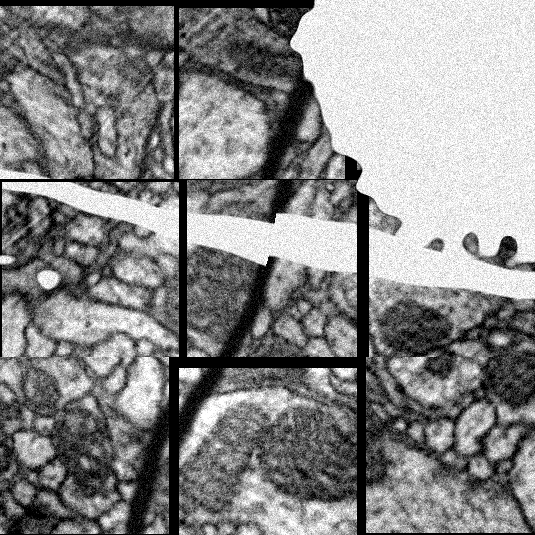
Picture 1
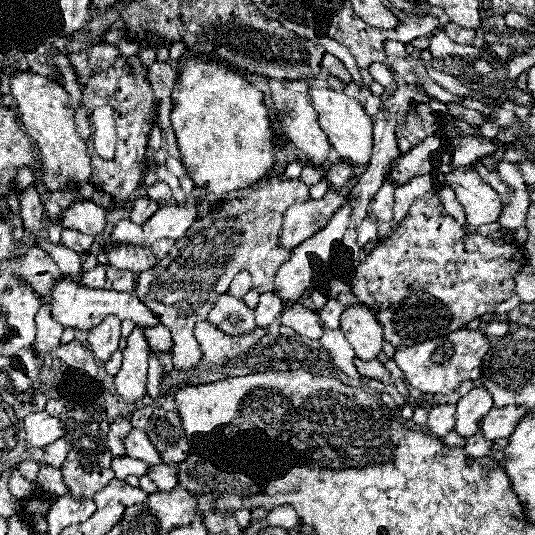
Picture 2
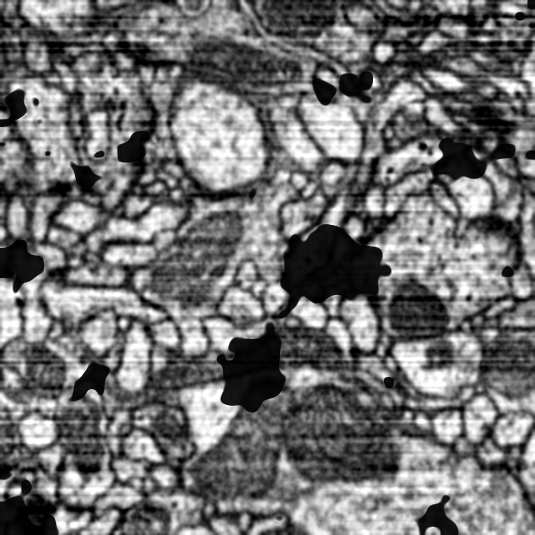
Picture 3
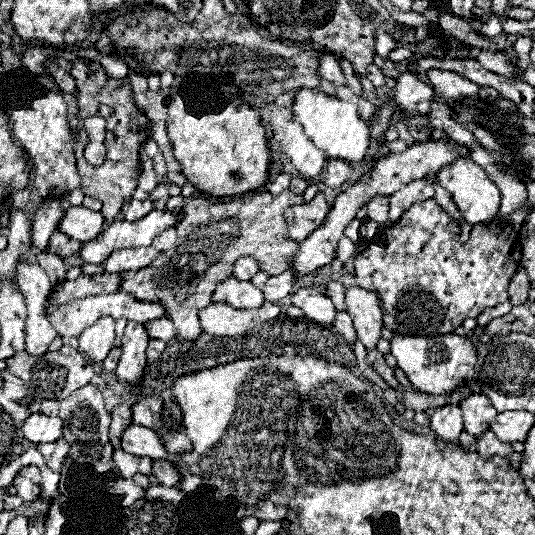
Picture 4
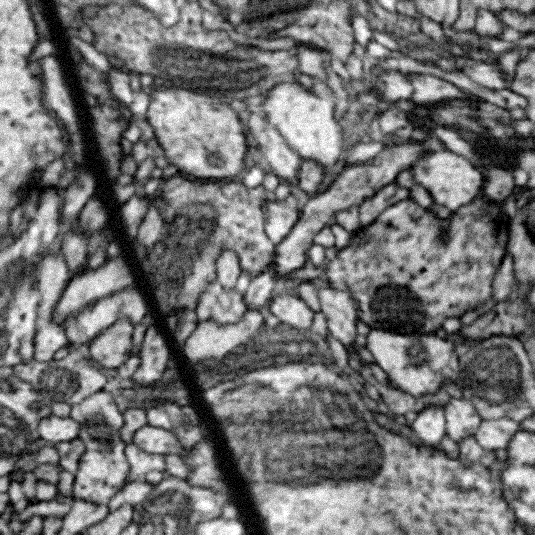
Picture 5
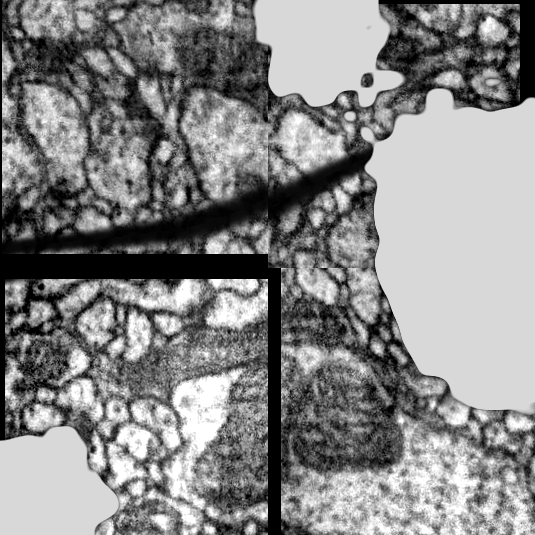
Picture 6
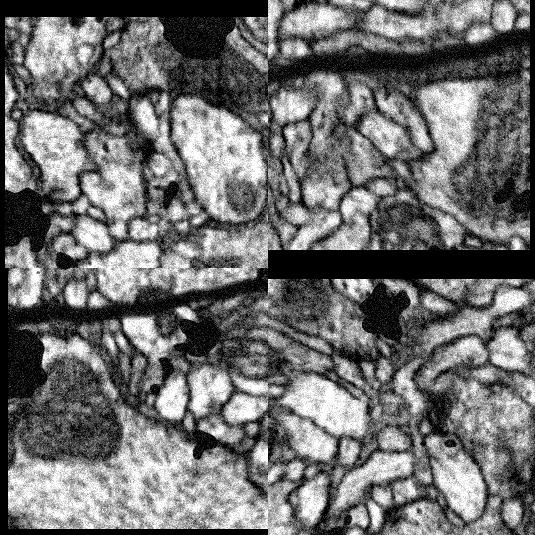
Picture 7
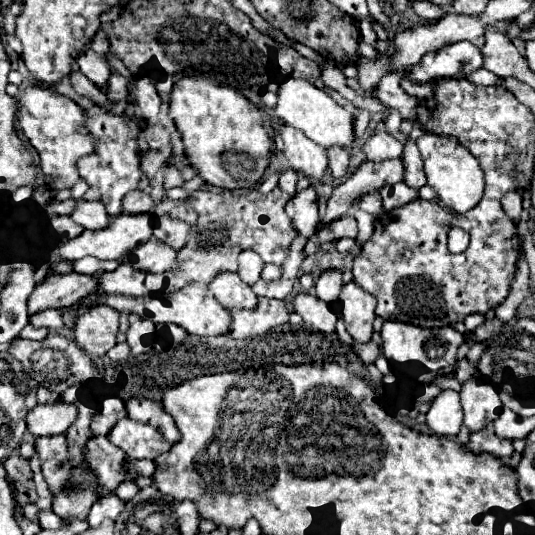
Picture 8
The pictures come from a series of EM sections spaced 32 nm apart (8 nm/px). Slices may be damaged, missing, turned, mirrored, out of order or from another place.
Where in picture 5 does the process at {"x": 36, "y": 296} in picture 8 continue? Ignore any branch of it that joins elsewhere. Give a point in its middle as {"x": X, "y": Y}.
{"x": 81, "y": 291}

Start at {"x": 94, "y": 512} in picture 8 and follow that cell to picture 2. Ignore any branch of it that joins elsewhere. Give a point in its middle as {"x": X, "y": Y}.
{"x": 119, "y": 490}

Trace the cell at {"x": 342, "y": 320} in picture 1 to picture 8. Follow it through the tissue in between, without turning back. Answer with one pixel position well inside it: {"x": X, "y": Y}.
{"x": 359, "y": 309}

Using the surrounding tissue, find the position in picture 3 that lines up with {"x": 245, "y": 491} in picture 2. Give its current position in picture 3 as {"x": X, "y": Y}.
{"x": 246, "y": 492}

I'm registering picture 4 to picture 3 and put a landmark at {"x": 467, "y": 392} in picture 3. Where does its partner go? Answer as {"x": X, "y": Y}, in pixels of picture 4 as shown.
{"x": 464, "y": 392}

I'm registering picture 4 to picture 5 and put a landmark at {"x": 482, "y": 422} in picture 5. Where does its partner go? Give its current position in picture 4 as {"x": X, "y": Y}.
{"x": 499, "y": 414}

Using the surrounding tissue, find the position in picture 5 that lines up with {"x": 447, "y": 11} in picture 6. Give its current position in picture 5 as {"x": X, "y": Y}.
{"x": 445, "y": 2}

